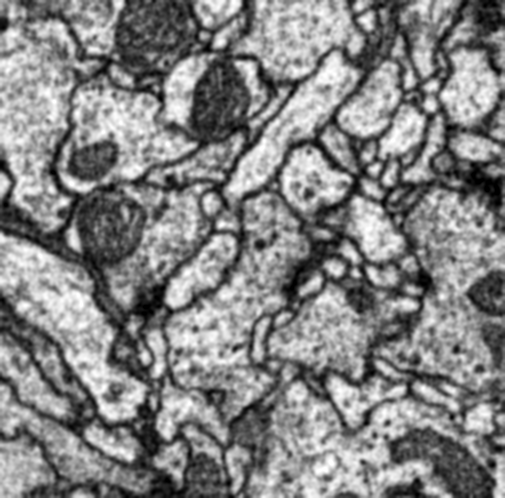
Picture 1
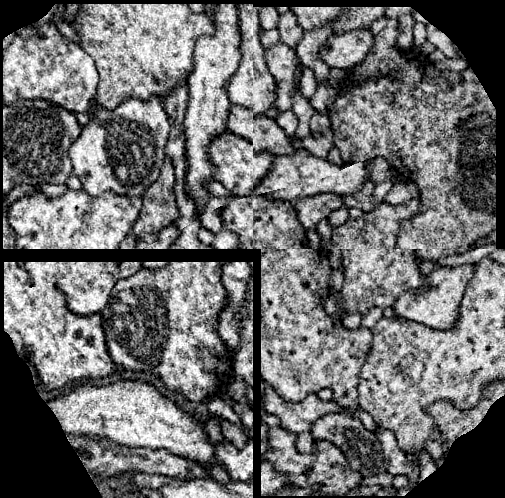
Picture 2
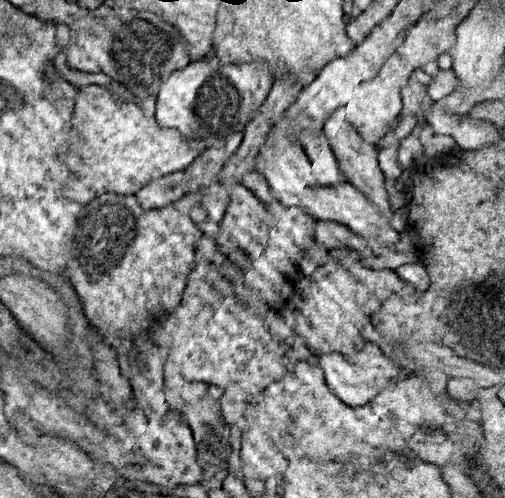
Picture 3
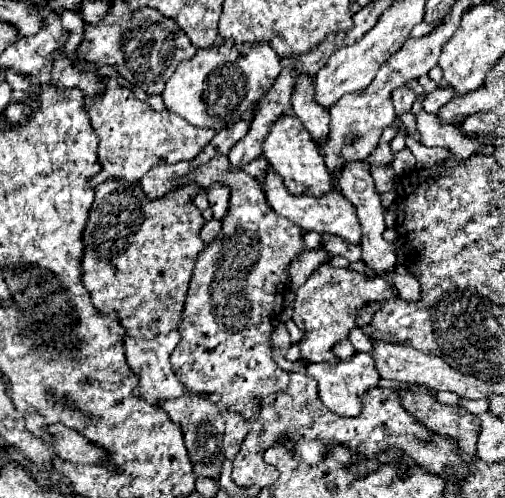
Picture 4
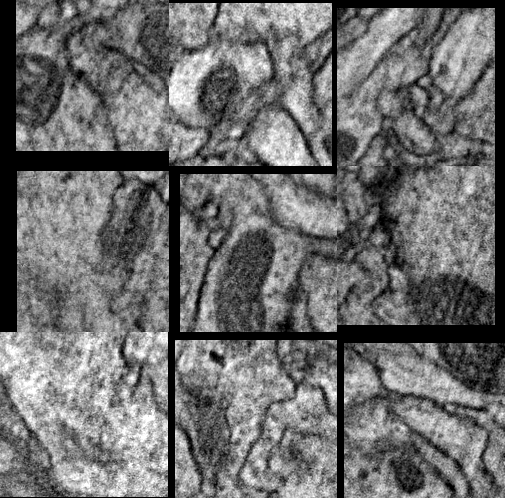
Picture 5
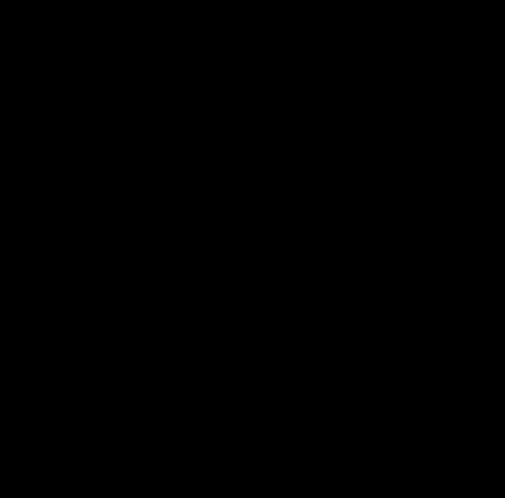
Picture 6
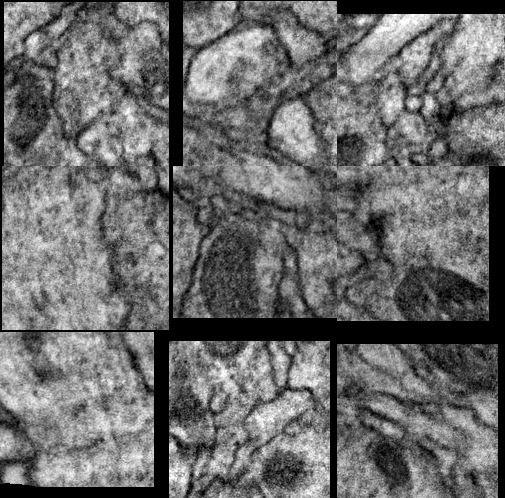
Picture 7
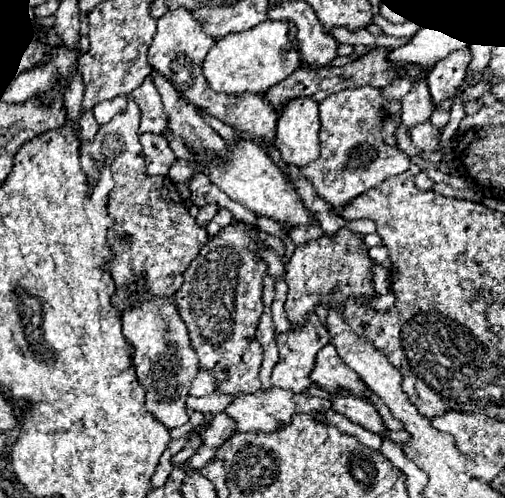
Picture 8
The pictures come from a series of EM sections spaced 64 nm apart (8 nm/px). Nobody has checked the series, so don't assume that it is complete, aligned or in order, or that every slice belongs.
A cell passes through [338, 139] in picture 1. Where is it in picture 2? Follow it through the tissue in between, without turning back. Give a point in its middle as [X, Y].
[253, 133]

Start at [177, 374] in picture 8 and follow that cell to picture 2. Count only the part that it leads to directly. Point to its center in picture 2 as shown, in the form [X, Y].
[357, 443]

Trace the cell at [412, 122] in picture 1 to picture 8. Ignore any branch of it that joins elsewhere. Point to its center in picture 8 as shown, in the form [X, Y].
[418, 107]

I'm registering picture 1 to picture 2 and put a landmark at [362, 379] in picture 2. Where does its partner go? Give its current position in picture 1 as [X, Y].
[247, 412]

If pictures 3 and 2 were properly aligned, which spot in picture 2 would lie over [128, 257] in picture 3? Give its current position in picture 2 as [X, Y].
[170, 324]

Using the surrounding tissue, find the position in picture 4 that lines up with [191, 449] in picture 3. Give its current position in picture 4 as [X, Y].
[184, 460]

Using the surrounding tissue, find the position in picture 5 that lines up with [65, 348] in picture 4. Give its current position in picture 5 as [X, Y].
[64, 346]

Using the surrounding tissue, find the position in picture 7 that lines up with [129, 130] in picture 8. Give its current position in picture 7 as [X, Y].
[115, 155]

